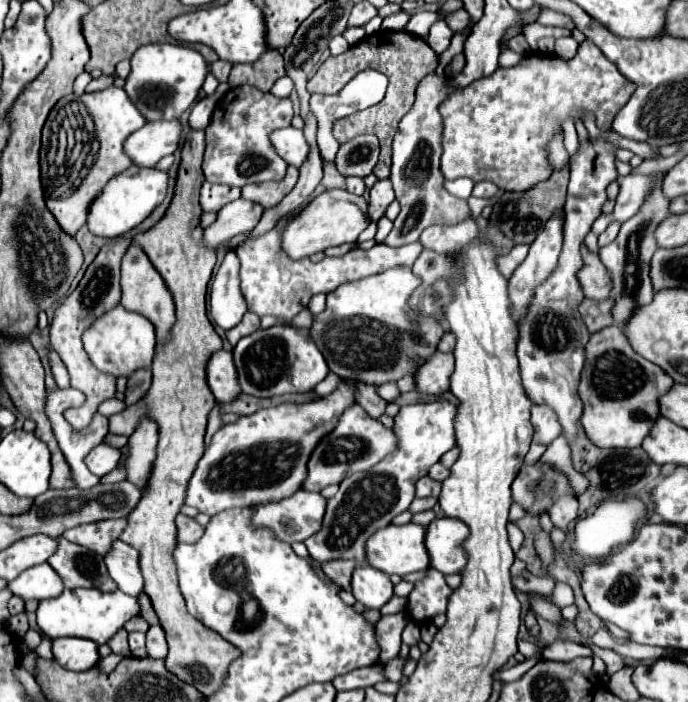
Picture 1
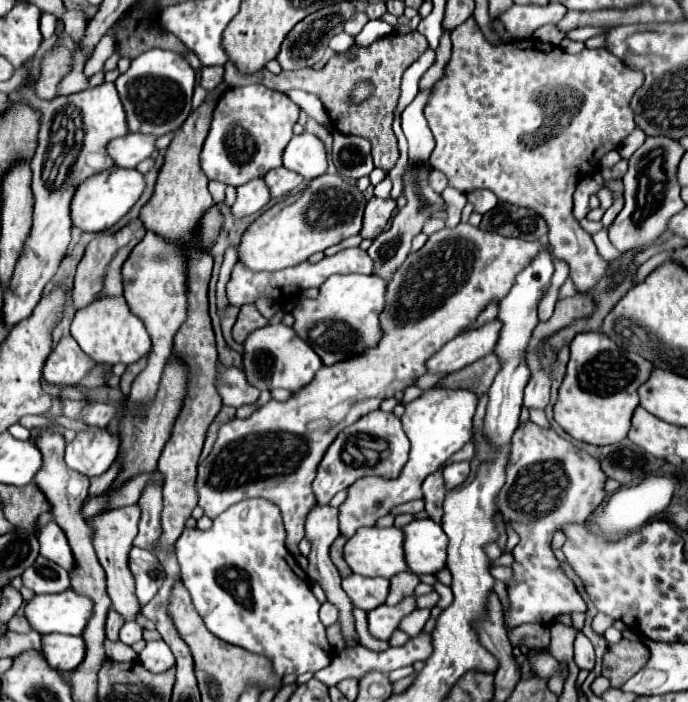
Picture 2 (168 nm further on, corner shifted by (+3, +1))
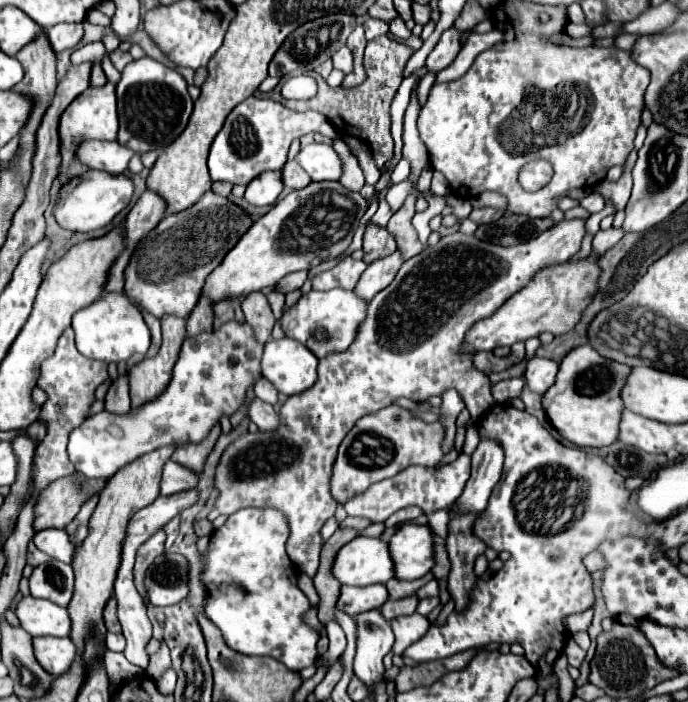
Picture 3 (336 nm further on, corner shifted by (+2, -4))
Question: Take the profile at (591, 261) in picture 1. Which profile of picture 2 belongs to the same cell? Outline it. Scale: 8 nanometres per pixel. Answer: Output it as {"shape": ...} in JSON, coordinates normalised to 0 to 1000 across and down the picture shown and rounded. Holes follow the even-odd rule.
{"shape":[[[682,24],[666,41],[660,41],[657,47],[657,81],[651,87],[651,93],[645,95],[645,107],[640,115],[634,115],[628,121],[622,147],[616,150],[616,167],[631,189],[634,198],[634,209],[628,215],[628,238],[642,244],[651,252],[651,264],[672,272],[672,275],[683,275],[692,269],[712,269],[727,286],[741,289],[741,292],[753,292],[753,295],[767,295],[773,301],[779,301],[785,309],[791,309],[791,315],[797,318],[797,343],[802,352],[805,366],[826,372],[828,377],[828,395],[837,403],[840,415],[855,415],[860,412],[860,406],[866,406],[866,400],[872,400],[872,395],[878,392],[878,383],[884,380],[884,375],[869,363],[866,349],[860,343],[860,335],[852,332],[840,315],[831,306],[831,278],[837,272],[837,264],[843,261],[843,255],[849,252],[849,246],[863,246],[860,238],[860,224],[866,224],[866,215],[875,215],[875,224],[890,215],[898,212],[904,207],[904,201],[922,187],[924,175],[922,175],[922,161],[916,155],[916,144],[919,135],[924,132],[924,127],[936,118],[936,104],[916,98],[910,90],[904,90],[901,84],[895,84],[884,70],[849,70],[840,78],[826,78],[820,70],[799,64],[799,61],[788,61],[779,56],[756,56],[756,58],[744,58],[744,61],[724,61],[715,64],[696,41],[689,24]]]}

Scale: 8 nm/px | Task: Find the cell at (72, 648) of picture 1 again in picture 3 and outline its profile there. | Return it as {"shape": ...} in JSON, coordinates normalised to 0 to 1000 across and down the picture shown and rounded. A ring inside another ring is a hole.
{"shape":[[[48,909],[54,943],[80,963],[94,960],[112,937],[112,920],[103,909]]]}

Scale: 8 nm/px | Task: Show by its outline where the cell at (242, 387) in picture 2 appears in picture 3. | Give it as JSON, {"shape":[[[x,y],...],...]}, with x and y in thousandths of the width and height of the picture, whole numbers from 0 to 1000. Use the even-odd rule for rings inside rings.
{"shape":[[[368,567],[362,575],[362,595],[376,607],[376,613],[397,613],[406,601],[400,581],[376,567]]]}

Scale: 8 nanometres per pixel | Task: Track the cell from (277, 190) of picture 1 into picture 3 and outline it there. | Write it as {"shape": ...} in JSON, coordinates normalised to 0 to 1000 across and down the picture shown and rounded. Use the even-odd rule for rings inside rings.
{"shape":[[[420,228],[411,236],[408,256],[411,256],[411,265],[417,265],[423,271],[438,271],[438,268],[443,268],[443,265],[452,262],[452,254],[443,248],[443,242],[438,236],[432,236],[429,228]]]}

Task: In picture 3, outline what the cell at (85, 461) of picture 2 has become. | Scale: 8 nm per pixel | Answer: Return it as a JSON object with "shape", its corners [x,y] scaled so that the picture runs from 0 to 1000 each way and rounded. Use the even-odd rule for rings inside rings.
{"shape":[[[330,459],[318,470],[310,470],[310,476],[289,476],[283,481],[272,481],[263,493],[263,507],[251,524],[251,538],[243,550],[243,556],[225,570],[211,575],[205,584],[190,584],[185,593],[170,593],[158,587],[144,587],[132,595],[126,595],[106,618],[100,618],[100,652],[112,672],[118,672],[124,681],[161,681],[173,667],[193,658],[196,652],[228,641],[240,632],[254,630],[257,635],[266,635],[272,630],[292,630],[313,601],[321,598],[324,590],[339,590],[356,570],[356,558],[362,550],[371,547],[371,538],[376,530],[376,513],[382,504],[382,493],[374,490],[368,470],[359,462]]]}

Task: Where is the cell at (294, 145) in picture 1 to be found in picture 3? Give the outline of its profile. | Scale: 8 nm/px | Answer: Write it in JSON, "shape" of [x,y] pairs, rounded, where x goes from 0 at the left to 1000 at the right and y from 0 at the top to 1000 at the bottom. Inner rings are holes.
{"shape":[[[452,202],[435,214],[429,228],[458,259],[493,256],[493,251],[496,251],[496,228],[493,228],[490,217],[475,205]]]}

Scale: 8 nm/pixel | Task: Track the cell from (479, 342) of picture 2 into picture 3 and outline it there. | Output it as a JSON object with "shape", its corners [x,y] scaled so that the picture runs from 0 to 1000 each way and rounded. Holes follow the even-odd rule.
{"shape":[[[850,368],[836,376],[818,373],[810,379],[795,379],[775,393],[775,399],[746,419],[717,450],[696,456],[679,476],[667,496],[670,504],[690,504],[693,499],[719,499],[725,493],[746,493],[754,484],[769,484],[789,473],[818,476],[833,470],[842,459],[847,439],[859,430],[856,425],[868,413],[868,370]]]}

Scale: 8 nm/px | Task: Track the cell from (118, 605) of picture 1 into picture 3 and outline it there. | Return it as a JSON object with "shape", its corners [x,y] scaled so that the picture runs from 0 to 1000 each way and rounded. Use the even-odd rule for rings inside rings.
{"shape":[[[36,849],[22,869],[31,892],[45,906],[100,906],[103,903],[103,880],[100,866],[83,863],[71,855],[54,855],[48,849]]]}

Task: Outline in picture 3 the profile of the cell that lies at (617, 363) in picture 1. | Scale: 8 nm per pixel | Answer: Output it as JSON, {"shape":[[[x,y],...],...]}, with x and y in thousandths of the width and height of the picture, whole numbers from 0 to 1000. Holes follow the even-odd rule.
{"shape":[[[862,493],[833,496],[815,516],[813,533],[801,556],[789,564],[789,581],[807,613],[839,635],[876,638],[897,627],[900,598],[908,584],[903,556],[917,533],[917,521],[874,510]]]}

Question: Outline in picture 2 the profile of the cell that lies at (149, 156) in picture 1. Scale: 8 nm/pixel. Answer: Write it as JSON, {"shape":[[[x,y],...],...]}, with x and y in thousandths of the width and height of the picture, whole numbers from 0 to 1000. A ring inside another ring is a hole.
{"shape":[[[186,189],[180,195],[163,198],[157,204],[154,218],[163,224],[166,235],[189,241],[189,238],[198,238],[212,224],[224,221],[224,215],[227,215],[224,201],[227,201],[227,195],[215,195],[215,192],[203,192],[203,189]]]}

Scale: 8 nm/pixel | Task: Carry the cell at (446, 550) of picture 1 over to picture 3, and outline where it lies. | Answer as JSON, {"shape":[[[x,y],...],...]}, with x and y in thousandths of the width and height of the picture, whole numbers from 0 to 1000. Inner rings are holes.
{"shape":[[[592,744],[565,769],[568,795],[574,801],[574,821],[583,826],[606,826],[629,812],[632,783],[629,758],[621,749]]]}

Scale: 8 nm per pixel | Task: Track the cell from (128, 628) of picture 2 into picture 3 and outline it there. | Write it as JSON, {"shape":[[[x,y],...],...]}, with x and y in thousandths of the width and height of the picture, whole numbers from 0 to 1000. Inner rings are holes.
{"shape":[[[156,903],[153,906],[153,920],[164,929],[179,929],[179,923],[182,923],[179,903]]]}

